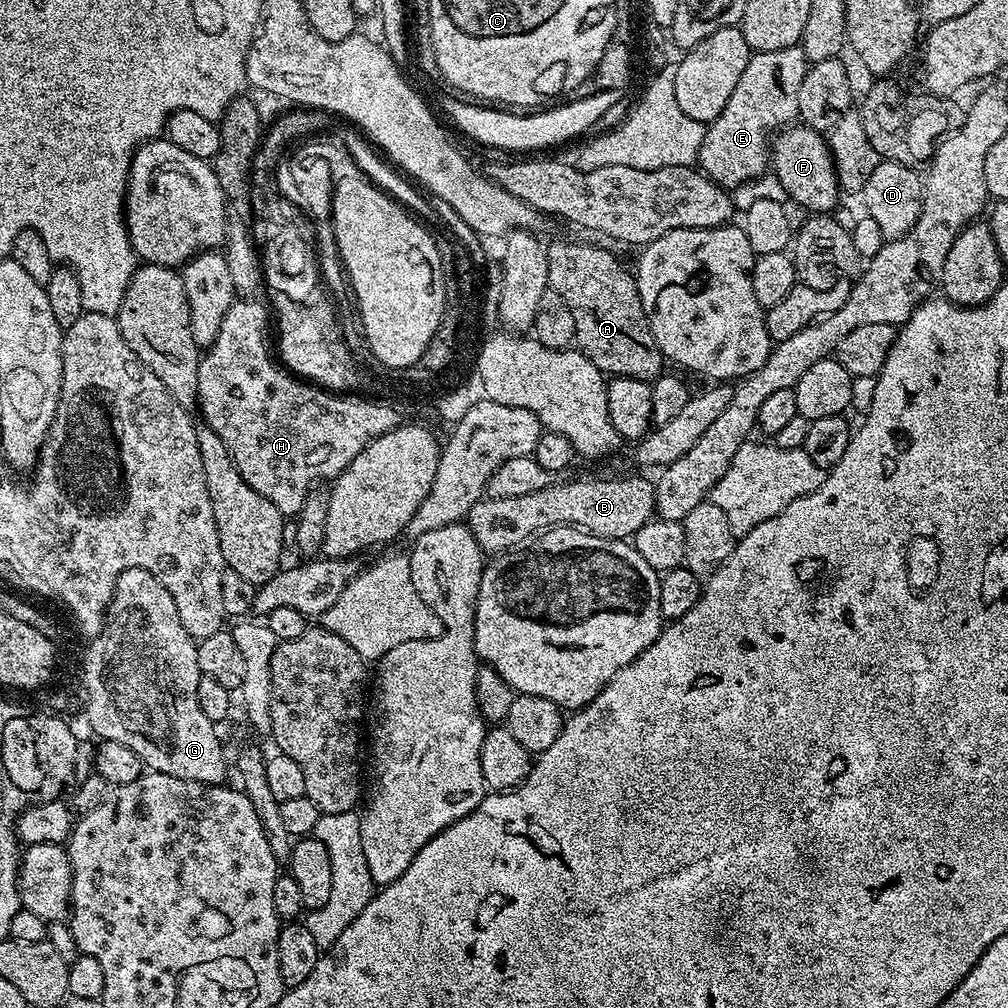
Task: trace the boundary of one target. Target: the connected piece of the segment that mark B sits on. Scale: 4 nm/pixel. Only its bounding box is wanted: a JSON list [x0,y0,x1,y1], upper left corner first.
[466,476,655,554]

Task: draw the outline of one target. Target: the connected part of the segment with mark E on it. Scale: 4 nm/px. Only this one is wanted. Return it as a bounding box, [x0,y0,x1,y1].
[698,46,809,190]

